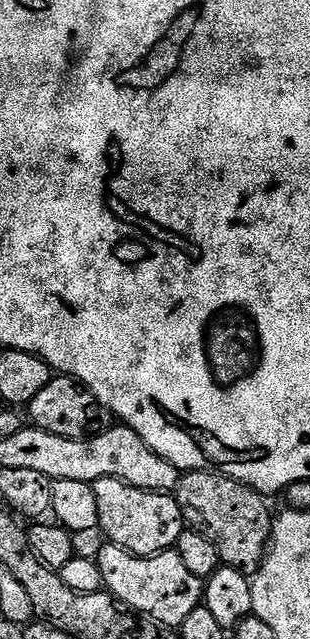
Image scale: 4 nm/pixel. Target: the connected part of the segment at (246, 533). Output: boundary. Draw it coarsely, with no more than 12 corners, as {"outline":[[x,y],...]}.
{"outline":[[192,470],[173,497],[184,523],[248,576],[271,545],[258,490]]}

